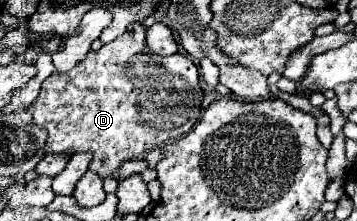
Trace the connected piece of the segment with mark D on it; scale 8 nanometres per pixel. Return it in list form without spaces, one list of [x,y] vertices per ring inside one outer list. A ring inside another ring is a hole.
[[[137,21],[135,25],[129,25],[127,31],[113,43],[101,45],[101,49],[87,53],[87,59],[75,65],[75,69],[67,73],[51,73],[43,81],[37,99],[27,107],[27,111],[33,115],[35,125],[41,125],[41,129],[47,131],[45,153],[71,155],[89,151],[93,155],[89,169],[103,179],[113,177],[119,181],[119,167],[125,161],[143,157],[167,141],[183,137],[183,133],[189,133],[197,125],[203,101],[197,65],[183,53],[173,57],[159,57],[151,53],[145,35],[147,27]]]

